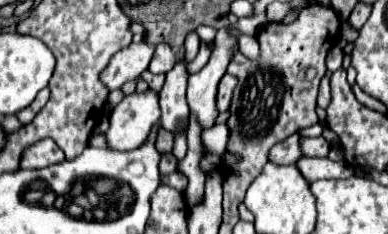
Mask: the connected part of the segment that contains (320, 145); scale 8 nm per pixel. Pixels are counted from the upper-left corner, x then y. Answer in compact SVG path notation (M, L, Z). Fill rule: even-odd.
M318 136L318 138L300 138L300 148L304 156L328 156L330 144Z

